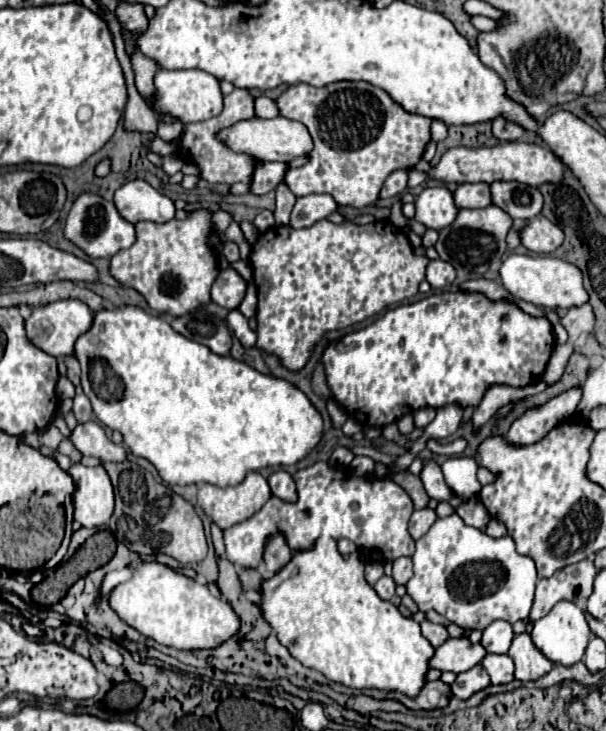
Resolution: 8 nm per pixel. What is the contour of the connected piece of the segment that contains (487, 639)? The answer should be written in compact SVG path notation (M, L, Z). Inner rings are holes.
M495 620L491 622L485 630L483 630L483 648L487 652L495 652L495 654L505 654L509 650L509 644L513 640L513 628L509 622L505 620Z

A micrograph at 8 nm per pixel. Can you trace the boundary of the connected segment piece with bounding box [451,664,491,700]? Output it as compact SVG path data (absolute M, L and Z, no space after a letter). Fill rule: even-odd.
M477 664L471 670L457 674L457 680L451 684L451 692L453 692L453 696L465 700L489 684L491 684L489 674L485 672L485 668L481 668L481 664Z

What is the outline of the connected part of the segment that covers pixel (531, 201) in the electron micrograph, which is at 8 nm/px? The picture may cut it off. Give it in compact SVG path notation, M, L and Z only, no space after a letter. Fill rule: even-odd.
M497 182L491 184L493 204L509 212L513 220L531 220L541 214L543 194L539 188L517 184L517 182Z

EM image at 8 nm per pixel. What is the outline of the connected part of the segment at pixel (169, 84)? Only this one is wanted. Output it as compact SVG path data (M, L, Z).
M159 70L155 76L157 102L155 112L171 114L183 124L209 120L223 110L223 92L219 80L203 70Z

